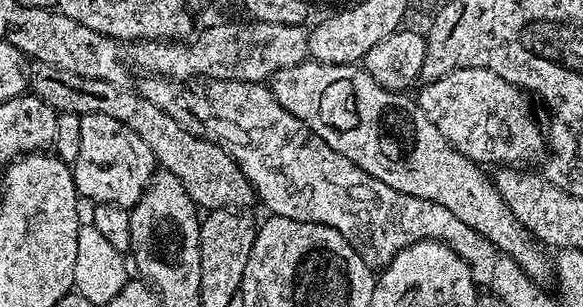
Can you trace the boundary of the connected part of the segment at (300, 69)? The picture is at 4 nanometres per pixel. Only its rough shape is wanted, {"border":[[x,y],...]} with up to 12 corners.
{"border":[[306,60],[275,100],[395,192],[443,204],[534,282],[555,262],[405,92]]}

